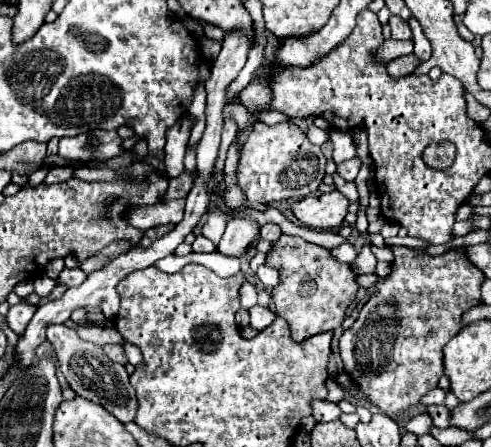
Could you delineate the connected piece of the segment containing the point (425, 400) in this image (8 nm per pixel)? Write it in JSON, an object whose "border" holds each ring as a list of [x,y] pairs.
{"border":[[[435,388],[429,391],[422,399],[421,404],[423,405],[431,405],[431,404],[443,404],[445,397],[449,391]]]}

